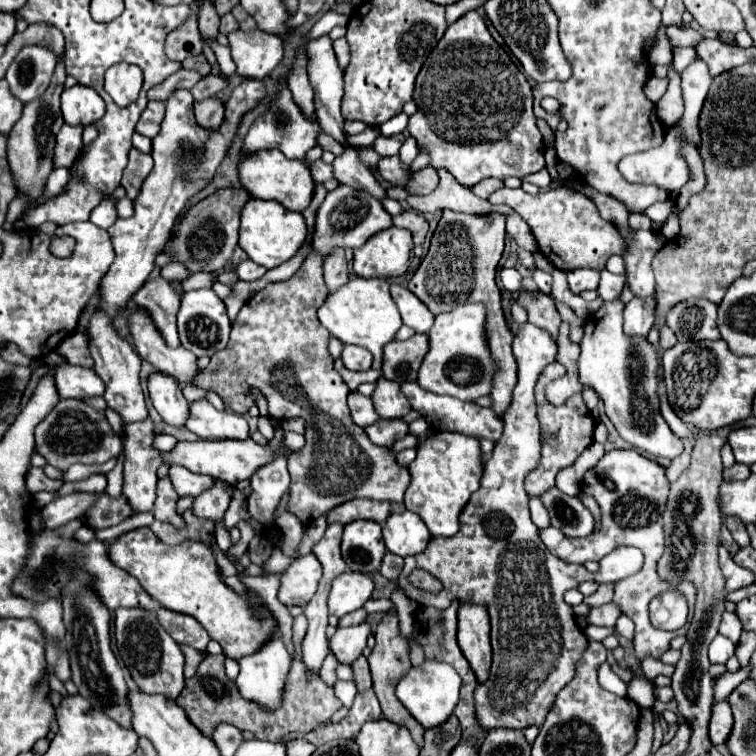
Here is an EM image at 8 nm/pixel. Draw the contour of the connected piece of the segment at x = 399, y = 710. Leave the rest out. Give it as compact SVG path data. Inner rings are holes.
M387 612L383 616L383 620L379 622L377 630L375 630L375 648L371 652L369 660L369 668L371 668L371 678L373 678L373 690L381 702L381 710L383 716L395 724L407 726L411 730L411 736L415 736L415 740L419 742L419 746L423 744L423 726L405 710L405 706L399 702L399 698L395 696L395 686L399 682L399 678L405 674L405 670L409 670L411 662L409 662L409 644L407 640L399 634L399 620L397 620L397 612Z

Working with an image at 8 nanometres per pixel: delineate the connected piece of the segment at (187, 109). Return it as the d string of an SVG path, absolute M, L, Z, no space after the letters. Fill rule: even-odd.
M243 80L237 88L233 88L231 98L225 102L225 118L219 130L205 130L201 126L197 130L197 122L193 116L193 98L189 90L179 90L171 94L171 98L167 100L167 112L161 122L161 130L153 138L151 156L155 160L155 166L145 178L141 194L135 200L135 214L129 220L117 218L117 222L109 228L109 236L117 256L109 272L101 280L99 308L105 308L111 318L115 318L129 306L131 296L149 278L153 270L153 260L157 254L163 252L163 242L167 242L177 214L181 214L187 202L213 180L237 134L243 114L253 110L265 98L265 94L267 92L263 80Z

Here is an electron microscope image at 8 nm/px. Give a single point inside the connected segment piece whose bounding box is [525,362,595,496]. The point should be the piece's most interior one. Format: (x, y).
(566, 431)

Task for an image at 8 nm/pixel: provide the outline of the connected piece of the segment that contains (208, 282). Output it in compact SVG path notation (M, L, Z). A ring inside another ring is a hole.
M199 272L183 281L182 289L183 292L188 292L200 288L212 288L213 284L214 276L212 273Z

